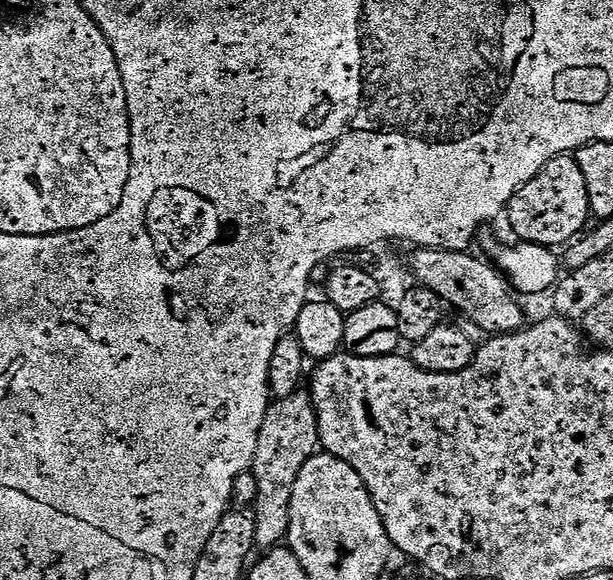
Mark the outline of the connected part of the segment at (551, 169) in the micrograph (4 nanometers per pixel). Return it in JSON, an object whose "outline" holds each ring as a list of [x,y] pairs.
{"outline":[[[561,155],[547,163],[536,177],[516,191],[505,214],[519,237],[516,239],[528,245],[555,250],[557,246],[566,247],[579,238],[586,229],[588,218],[591,218],[591,211],[586,180],[576,157]]]}

